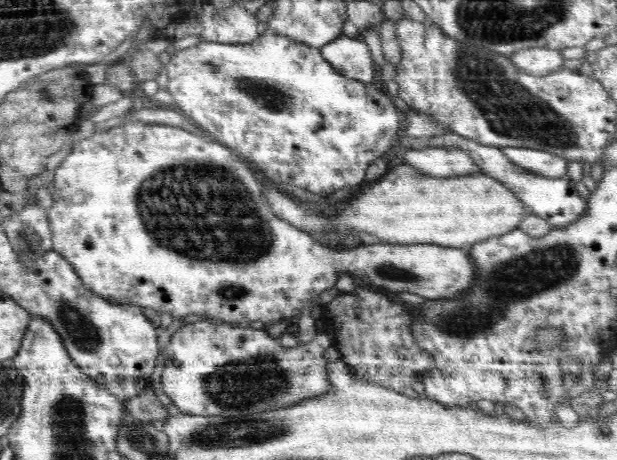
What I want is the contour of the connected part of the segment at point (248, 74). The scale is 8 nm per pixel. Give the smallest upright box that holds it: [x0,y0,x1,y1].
[165,29,588,229]

